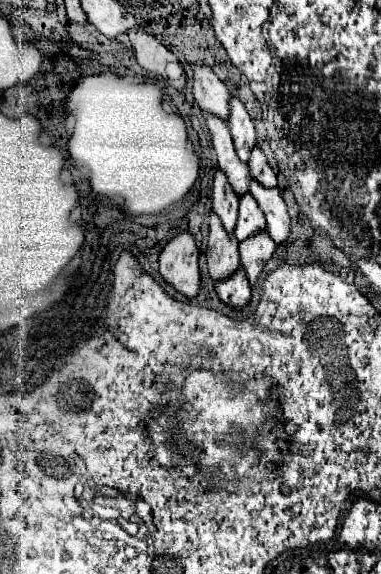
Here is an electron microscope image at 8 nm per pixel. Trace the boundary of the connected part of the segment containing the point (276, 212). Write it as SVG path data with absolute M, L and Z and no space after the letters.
M252 181L250 195L258 201L258 205L262 207L262 211L266 215L268 235L278 245L288 243L288 237L290 237L290 231L292 231L292 219L288 215L288 207L282 199L282 193L278 189L266 189L266 187Z

